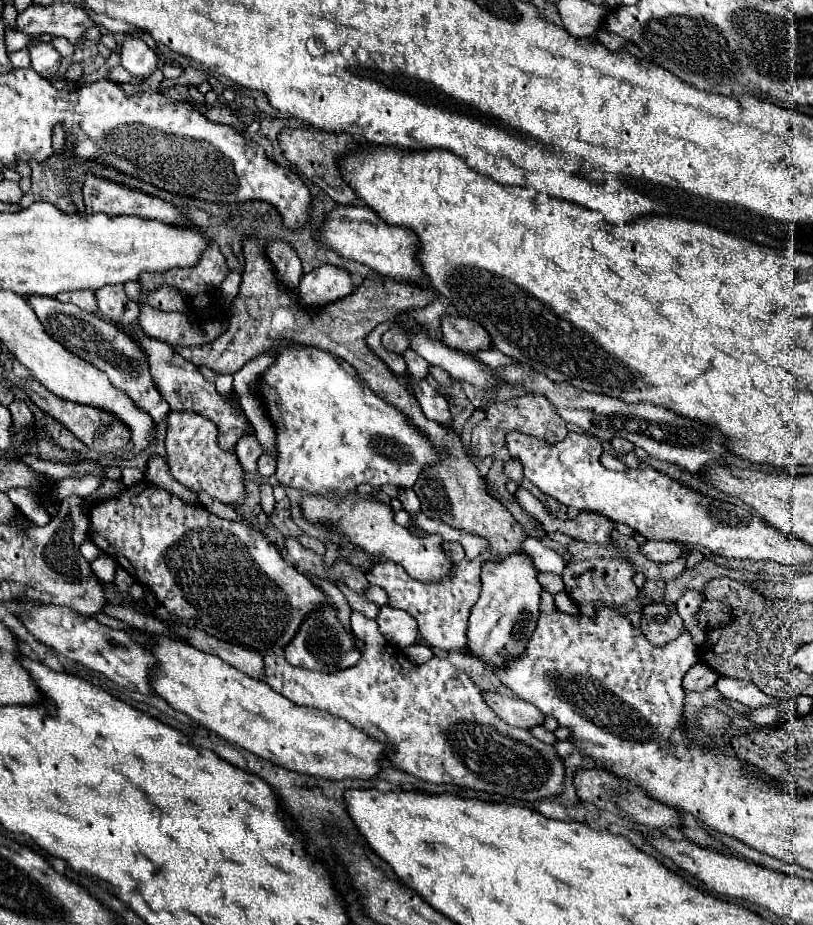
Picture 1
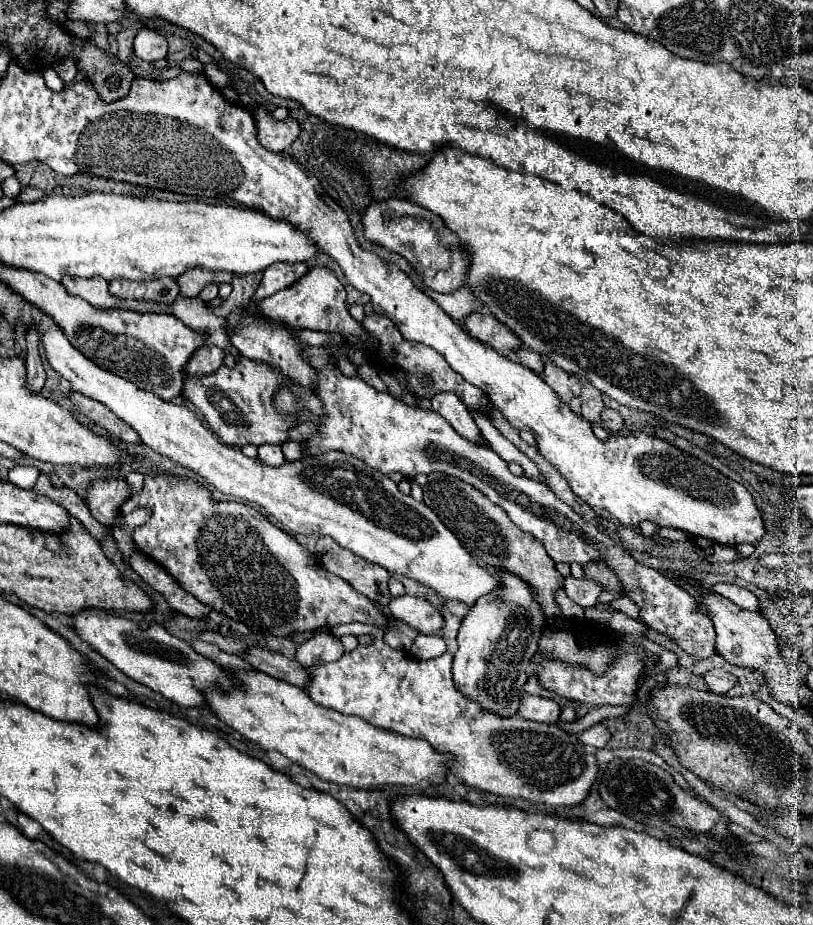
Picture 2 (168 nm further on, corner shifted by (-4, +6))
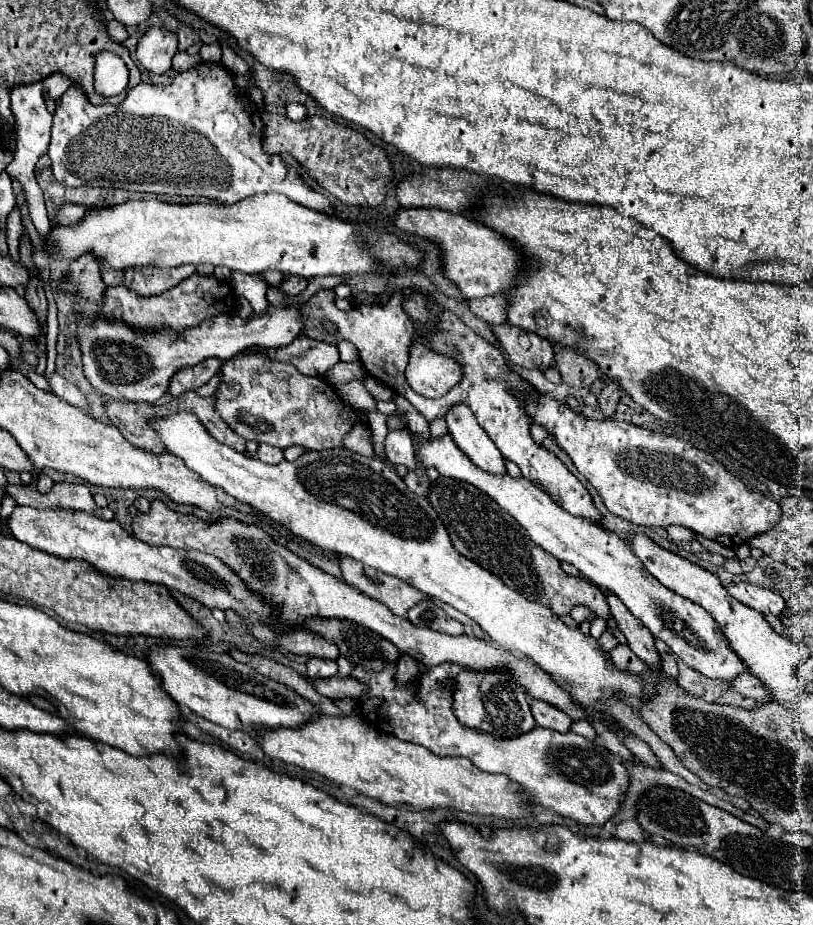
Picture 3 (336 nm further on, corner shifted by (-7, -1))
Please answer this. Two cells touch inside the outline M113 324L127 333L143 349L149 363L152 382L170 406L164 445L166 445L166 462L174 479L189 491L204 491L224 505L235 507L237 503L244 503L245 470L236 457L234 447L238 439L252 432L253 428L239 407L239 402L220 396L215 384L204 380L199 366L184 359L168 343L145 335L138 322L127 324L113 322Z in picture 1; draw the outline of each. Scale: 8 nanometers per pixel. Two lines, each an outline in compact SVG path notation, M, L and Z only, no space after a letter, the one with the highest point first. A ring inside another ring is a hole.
M113 322L113 324L124 333L127 333L143 349L147 363L149 363L152 382L156 386L156 390L162 395L162 398L168 402L171 411L194 411L194 413L199 413L205 419L213 421L219 430L218 444L224 450L234 450L238 439L253 431L247 416L244 416L244 412L239 407L239 402L220 396L216 391L215 384L204 380L203 375L200 374L199 366L192 364L180 356L179 353L176 353L173 346L145 335L138 322L127 324Z
M171 411L167 415L166 462L172 476L189 491L204 491L224 505L236 506L244 503L246 487L244 487L244 469L234 450L224 450L218 444L219 430L213 421L205 419L194 411Z

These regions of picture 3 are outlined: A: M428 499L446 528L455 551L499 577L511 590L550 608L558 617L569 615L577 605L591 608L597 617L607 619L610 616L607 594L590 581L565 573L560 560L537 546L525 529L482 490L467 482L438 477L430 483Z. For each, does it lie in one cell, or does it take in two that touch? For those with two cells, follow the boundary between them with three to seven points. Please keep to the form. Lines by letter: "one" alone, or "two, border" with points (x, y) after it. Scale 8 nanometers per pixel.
A: one

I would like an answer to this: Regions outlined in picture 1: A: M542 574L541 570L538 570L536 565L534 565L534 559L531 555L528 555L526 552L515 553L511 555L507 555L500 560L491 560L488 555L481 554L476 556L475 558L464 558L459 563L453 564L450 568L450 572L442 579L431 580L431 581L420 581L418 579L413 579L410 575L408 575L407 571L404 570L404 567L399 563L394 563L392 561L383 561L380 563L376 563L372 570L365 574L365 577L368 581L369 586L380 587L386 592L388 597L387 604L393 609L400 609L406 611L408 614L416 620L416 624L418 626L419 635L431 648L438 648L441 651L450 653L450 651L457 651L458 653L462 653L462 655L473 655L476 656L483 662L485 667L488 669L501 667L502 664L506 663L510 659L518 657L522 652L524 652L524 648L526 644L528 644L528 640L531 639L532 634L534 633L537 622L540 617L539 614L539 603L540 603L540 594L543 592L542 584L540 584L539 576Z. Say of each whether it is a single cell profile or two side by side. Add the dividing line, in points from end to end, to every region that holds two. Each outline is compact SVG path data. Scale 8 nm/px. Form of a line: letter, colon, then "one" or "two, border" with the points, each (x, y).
A: two, border (488, 557), (482, 563), (478, 597), (471, 606), (467, 621), (467, 648), (472, 654)

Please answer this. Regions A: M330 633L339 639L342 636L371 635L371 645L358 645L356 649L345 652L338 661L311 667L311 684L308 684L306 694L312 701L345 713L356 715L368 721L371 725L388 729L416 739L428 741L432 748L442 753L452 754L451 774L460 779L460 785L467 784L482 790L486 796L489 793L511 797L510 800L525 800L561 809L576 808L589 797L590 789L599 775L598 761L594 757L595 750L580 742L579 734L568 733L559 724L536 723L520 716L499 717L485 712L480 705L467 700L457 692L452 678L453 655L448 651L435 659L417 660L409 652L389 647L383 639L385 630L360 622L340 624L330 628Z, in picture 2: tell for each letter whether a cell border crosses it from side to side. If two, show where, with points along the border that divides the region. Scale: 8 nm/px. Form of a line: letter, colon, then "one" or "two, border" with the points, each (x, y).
A: one

